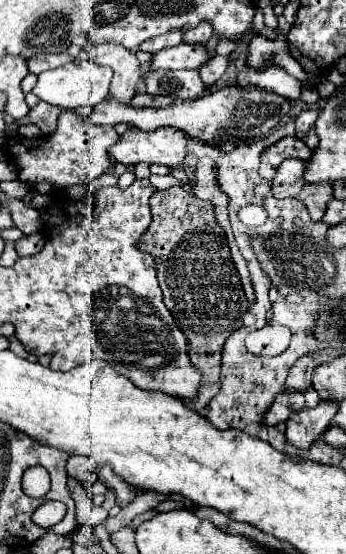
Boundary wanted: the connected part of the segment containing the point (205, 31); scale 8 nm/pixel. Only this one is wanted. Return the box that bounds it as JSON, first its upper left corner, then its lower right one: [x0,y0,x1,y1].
[183,23,211,45]

